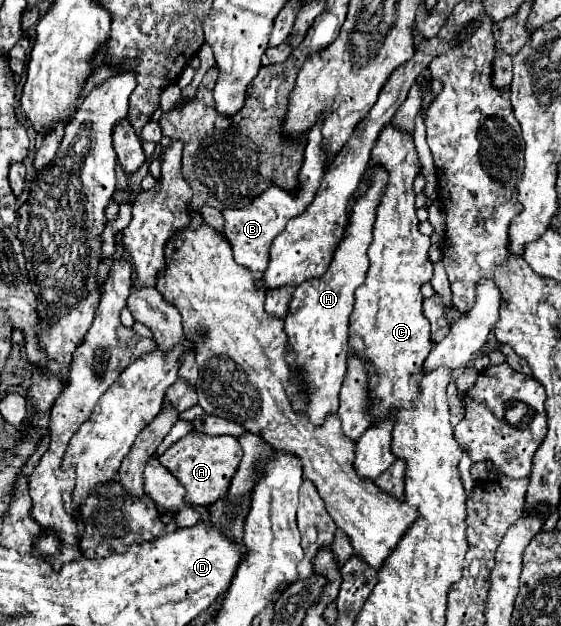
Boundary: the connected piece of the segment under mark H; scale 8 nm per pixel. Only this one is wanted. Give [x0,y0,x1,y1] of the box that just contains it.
[285,167,389,425]

